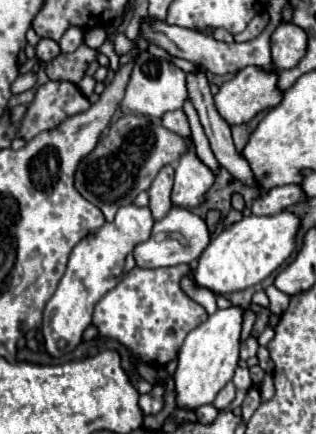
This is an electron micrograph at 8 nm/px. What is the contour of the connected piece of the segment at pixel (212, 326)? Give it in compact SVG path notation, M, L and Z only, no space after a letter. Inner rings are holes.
M244 306L218 308L206 322L196 326L184 340L178 354L178 368L174 374L178 406L196 410L202 404L214 402L214 396L232 380L240 360L240 332L244 322Z

